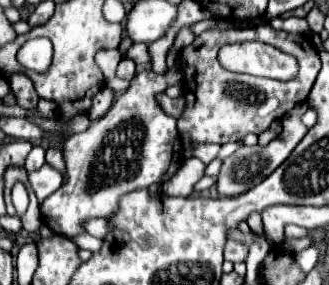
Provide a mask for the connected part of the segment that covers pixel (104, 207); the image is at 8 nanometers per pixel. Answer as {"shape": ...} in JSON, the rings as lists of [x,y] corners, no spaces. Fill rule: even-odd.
{"shape":[[[173,68],[163,75],[153,71],[137,73],[129,89],[115,99],[105,117],[65,141],[67,181],[39,205],[43,223],[53,233],[63,237],[81,235],[89,219],[111,219],[115,211],[119,211],[123,195],[137,189],[159,187],[179,171],[185,157],[183,145],[179,143],[177,121],[167,115],[157,101],[157,95],[165,93],[167,82],[169,86],[182,85],[182,72]]]}

